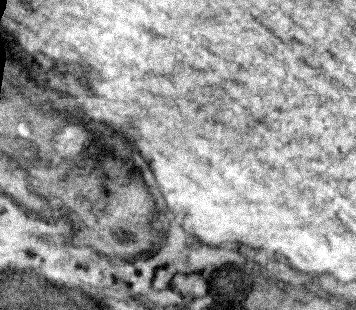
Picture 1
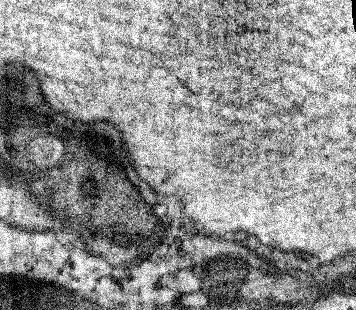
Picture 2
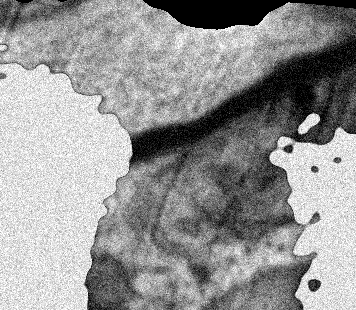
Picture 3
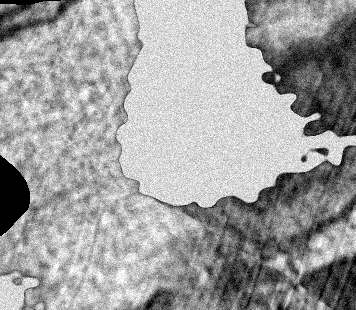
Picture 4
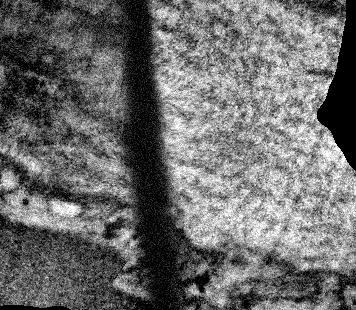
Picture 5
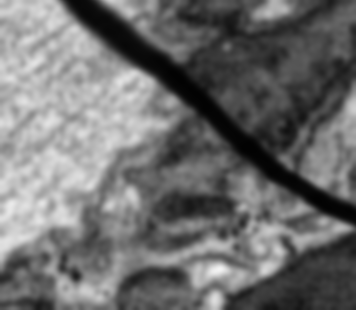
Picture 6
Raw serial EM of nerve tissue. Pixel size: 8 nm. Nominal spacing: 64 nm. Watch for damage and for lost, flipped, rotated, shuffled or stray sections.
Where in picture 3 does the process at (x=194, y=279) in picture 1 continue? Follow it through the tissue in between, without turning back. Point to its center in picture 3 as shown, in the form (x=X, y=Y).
(x=145, y=284)

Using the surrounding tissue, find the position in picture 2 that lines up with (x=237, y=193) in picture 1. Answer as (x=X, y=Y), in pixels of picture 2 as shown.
(x=216, y=181)

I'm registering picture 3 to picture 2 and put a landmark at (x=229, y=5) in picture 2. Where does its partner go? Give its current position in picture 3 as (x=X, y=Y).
(x=100, y=50)

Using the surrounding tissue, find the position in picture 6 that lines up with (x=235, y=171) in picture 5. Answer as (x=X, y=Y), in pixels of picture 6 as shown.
(x=62, y=164)

